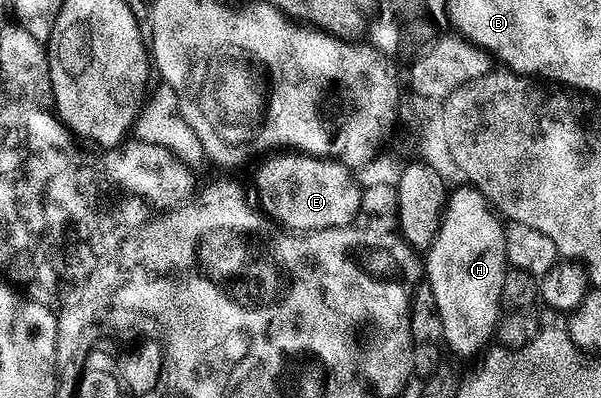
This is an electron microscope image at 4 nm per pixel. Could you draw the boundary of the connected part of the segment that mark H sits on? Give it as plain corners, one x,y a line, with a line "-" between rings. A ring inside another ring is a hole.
464,188
448,194
441,226
423,257
423,273
429,276
426,278
431,291
435,291
447,349
449,344
451,352
476,358
494,340
503,313
500,291
507,270
505,225
478,189

